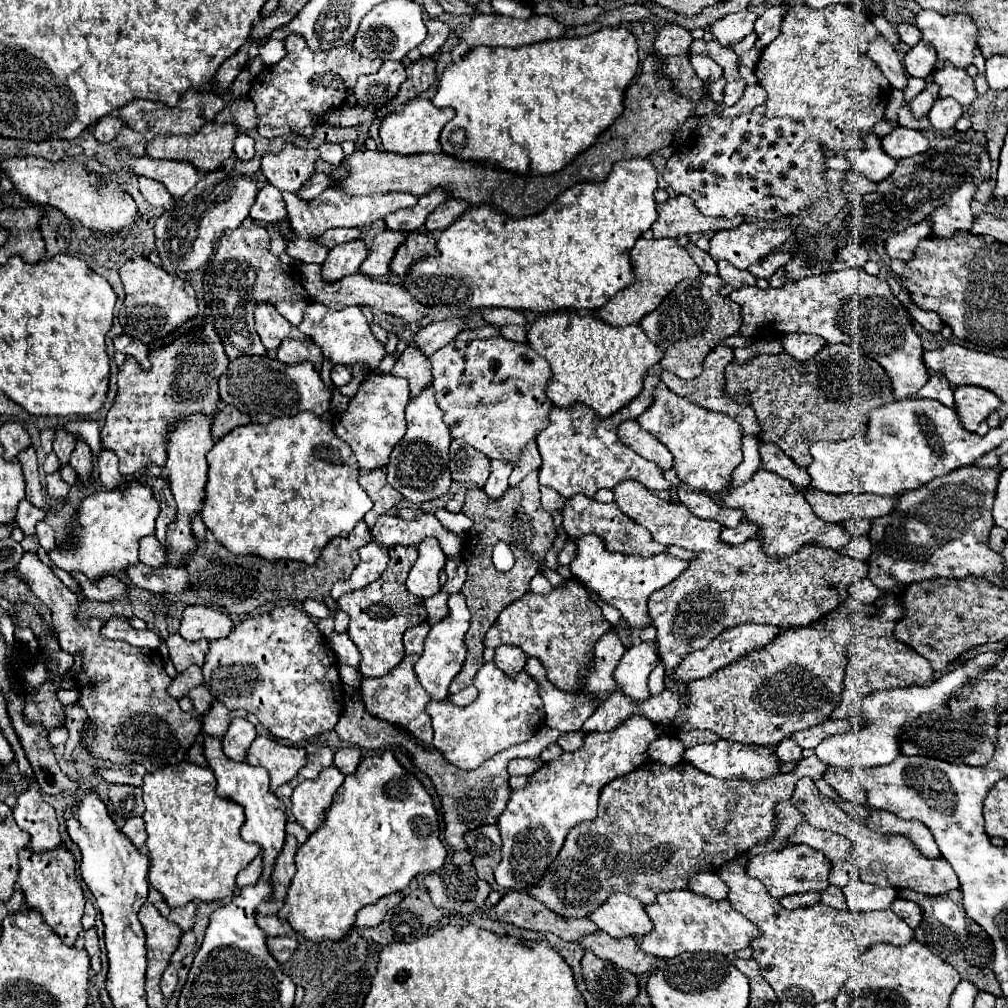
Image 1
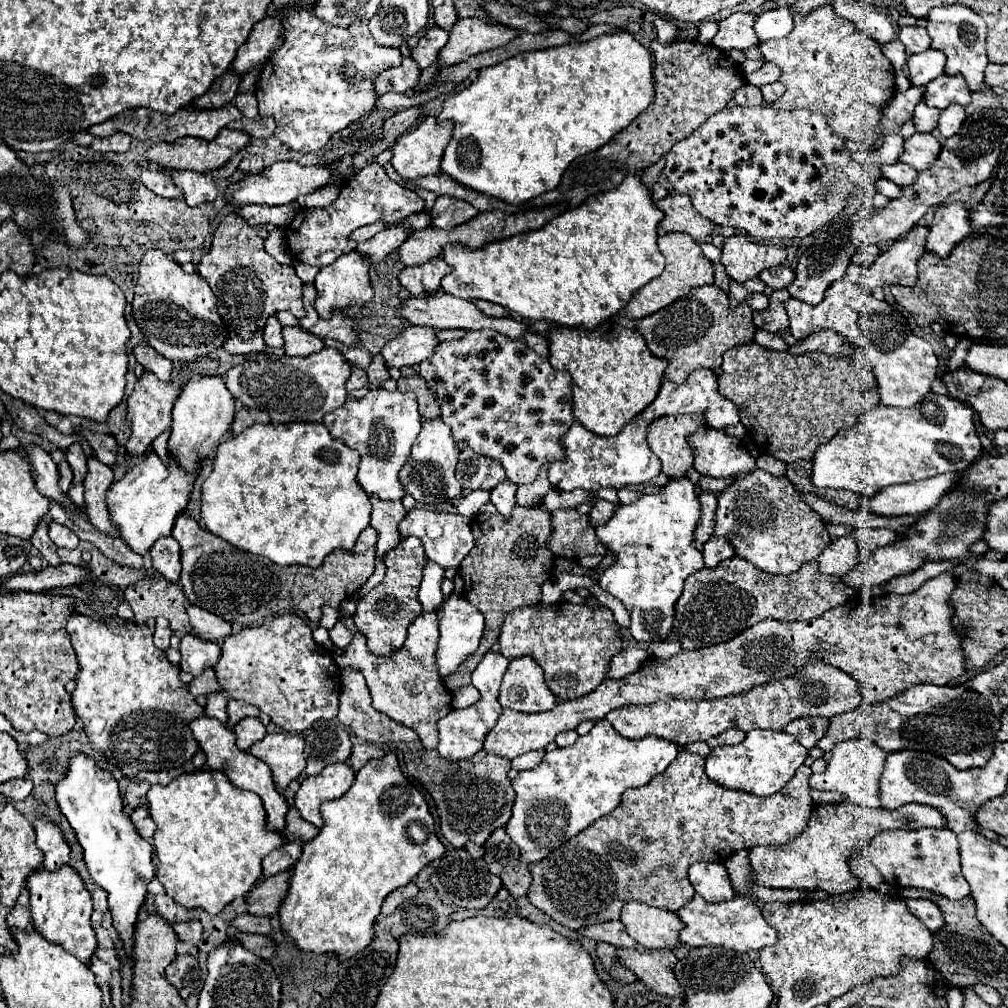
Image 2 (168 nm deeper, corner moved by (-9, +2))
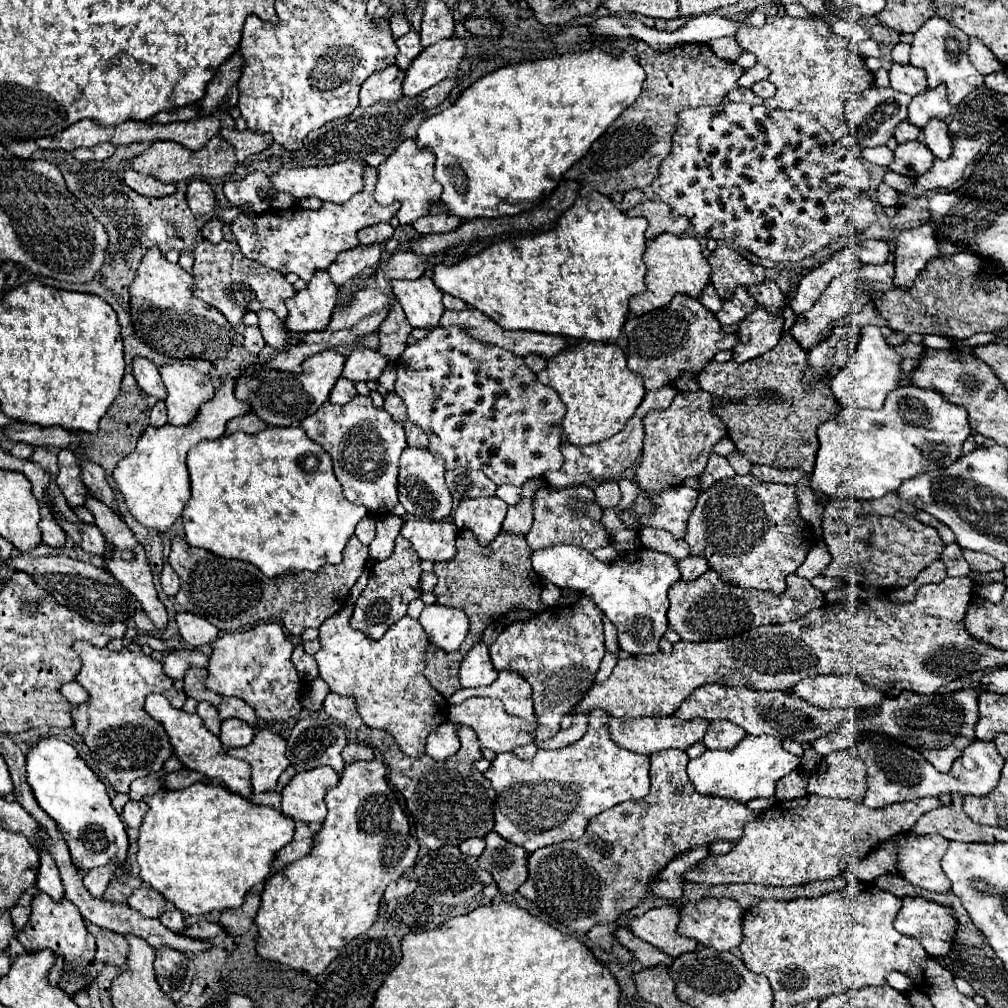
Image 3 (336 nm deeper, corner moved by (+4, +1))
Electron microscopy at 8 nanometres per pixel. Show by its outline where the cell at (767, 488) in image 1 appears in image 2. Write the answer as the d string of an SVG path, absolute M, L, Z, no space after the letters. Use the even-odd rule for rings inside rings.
M753 469L727 487L719 495L715 515L715 535L733 539L735 555L773 575L795 573L805 561L817 559L833 541L827 523L801 499L793 483L785 475L775 477L763 469Z

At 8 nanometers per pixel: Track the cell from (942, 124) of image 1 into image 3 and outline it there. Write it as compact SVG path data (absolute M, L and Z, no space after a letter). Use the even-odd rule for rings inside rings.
M930 120L922 132L924 132L924 144L932 150L936 158L946 160L952 154L952 140L948 134L948 126L942 120Z

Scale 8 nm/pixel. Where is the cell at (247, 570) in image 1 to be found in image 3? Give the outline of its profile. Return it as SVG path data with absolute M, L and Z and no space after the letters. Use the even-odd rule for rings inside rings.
M356 536L344 548L344 560L338 566L326 564L318 572L284 574L266 578L256 566L242 560L218 558L208 550L190 548L182 538L172 540L170 566L180 576L180 592L176 602L188 612L206 618L220 630L240 630L246 624L260 624L266 620L280 620L292 634L300 636L306 628L320 628L320 624L344 608L350 588L360 578L368 562L368 546Z

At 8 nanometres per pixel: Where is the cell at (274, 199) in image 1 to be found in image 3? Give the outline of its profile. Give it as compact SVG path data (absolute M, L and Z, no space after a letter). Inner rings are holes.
M216 218L208 220L208 222L204 224L204 228L202 228L202 236L204 236L206 240L210 240L212 244L218 244L218 242L222 240L222 224L220 224Z

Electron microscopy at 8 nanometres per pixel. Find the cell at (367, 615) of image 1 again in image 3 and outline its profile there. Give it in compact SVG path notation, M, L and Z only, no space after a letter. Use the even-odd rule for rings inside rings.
M404 536L396 538L394 554L388 560L376 562L372 568L376 568L376 570L370 574L368 586L354 606L350 626L364 632L372 640L378 640L394 622L398 622L402 616L406 616L406 608L408 608L410 600L420 598L422 590L418 586L418 578L420 578L422 568L420 568L420 558L416 556L416 550Z

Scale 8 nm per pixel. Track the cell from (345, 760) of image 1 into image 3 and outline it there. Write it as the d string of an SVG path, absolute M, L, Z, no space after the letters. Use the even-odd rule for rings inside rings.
M350 742L344 750L342 750L342 758L346 764L352 764L356 760L372 760L374 758L374 750L370 746L358 744L358 742Z

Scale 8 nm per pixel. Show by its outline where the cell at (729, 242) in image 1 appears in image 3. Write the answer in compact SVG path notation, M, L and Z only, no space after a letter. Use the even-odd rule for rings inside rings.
M722 246L716 248L710 258L712 266L712 286L716 288L718 296L724 300L734 294L738 286L752 286L764 280L764 268L750 264L746 258L736 254L736 250Z

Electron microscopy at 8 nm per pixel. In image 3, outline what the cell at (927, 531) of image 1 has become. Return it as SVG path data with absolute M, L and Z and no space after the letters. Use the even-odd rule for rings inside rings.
M816 576L816 578L810 580L810 584L812 584L814 588L818 588L818 590L822 590L822 592L828 592L828 590L832 590L832 588L842 588L842 586L844 586L844 582L834 580L834 578L826 578L826 576Z

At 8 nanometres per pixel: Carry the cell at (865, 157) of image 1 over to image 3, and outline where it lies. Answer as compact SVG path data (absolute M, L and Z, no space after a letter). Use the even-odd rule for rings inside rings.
M888 170L888 172L886 172L886 176L884 176L884 182L886 182L888 186L892 186L894 190L898 190L900 194L904 194L904 192L908 192L908 188L916 182L916 178L900 176L900 174L896 174L896 172Z

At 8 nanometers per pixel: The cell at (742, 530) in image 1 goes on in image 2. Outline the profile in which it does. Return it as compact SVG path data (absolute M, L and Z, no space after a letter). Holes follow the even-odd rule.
M711 537L703 545L702 556L706 567L715 568L721 561L731 559L735 555L731 541L725 537Z

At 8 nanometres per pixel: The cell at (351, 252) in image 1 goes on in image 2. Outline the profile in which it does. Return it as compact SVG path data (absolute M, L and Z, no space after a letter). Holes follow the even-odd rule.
M357 251L341 255L337 261L331 265L323 267L317 277L315 277L315 287L317 287L317 299L315 299L315 309L321 319L329 319L333 309L349 309L353 305L363 305L373 297L373 289L369 285L369 259L361 259Z

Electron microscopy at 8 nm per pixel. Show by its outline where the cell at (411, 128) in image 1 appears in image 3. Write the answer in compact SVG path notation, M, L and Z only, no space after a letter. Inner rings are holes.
M404 140L384 164L378 166L378 182L374 200L380 206L400 202L396 218L402 226L412 226L418 218L430 214L432 204L440 200L442 186L434 180L434 154L430 150L420 150L414 140Z

